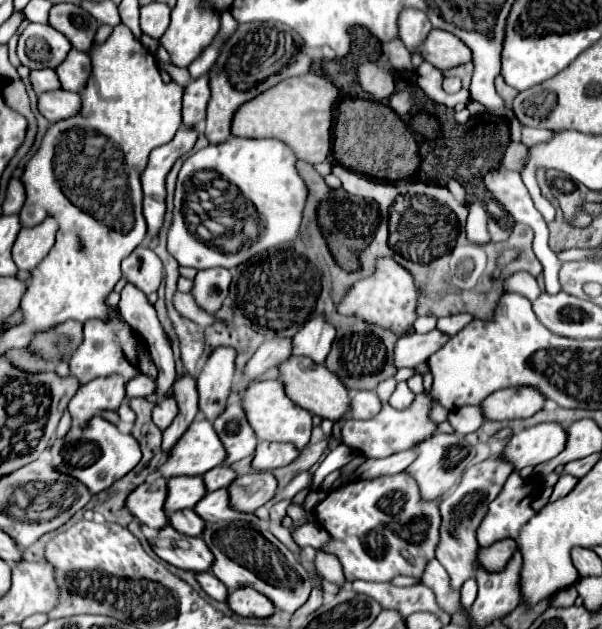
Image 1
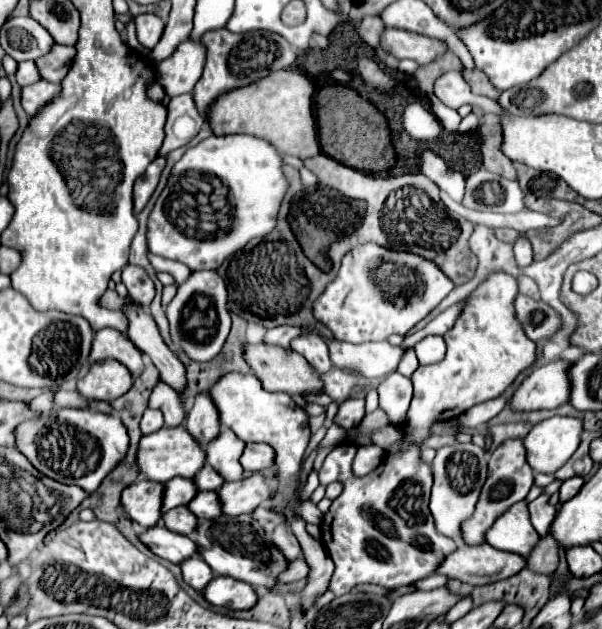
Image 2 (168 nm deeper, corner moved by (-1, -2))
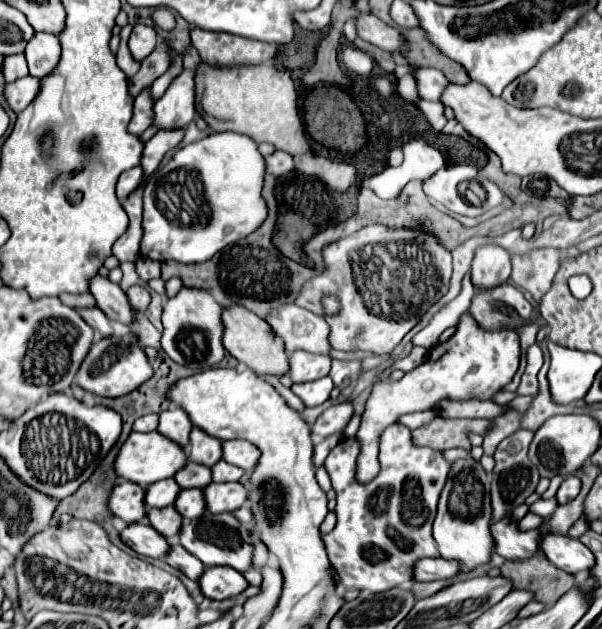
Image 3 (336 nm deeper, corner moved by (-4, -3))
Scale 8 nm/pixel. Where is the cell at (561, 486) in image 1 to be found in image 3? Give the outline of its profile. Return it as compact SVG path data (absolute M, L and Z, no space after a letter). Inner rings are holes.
M568 476L560 484L560 488L556 492L556 500L558 500L558 504L568 504L570 500L574 500L578 496L578 492L580 492L580 480L576 476Z

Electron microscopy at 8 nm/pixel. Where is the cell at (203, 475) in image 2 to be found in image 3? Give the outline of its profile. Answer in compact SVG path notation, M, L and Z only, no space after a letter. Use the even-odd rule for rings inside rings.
M188 462L180 472L176 472L174 480L180 484L180 488L204 488L212 482L212 472L202 464Z

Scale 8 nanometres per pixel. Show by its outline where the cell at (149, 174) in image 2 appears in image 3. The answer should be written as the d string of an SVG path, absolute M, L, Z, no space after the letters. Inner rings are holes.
M140 166L122 172L122 174L120 174L120 180L116 182L116 196L118 196L118 200L120 200L120 202L126 200L128 194L138 188L140 180L142 180L142 168L140 168Z

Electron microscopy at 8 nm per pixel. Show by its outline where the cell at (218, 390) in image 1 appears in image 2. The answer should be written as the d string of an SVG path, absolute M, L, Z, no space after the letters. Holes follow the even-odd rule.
M207 391L199 393L187 415L187 431L205 447L219 435L219 427L221 421L217 415L217 405L213 403L213 399L209 399Z

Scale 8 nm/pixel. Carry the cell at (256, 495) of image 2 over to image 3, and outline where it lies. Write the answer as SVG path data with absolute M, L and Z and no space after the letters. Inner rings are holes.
M210 482L206 488L202 488L204 492L204 502L208 504L208 512L232 512L236 508L240 508L246 500L246 488L240 482L228 482L228 484L216 484Z

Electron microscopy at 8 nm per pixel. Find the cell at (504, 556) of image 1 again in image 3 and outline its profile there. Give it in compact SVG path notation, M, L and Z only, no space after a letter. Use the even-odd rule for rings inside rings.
M424 558L414 564L414 582L434 582L434 580L450 580L456 576L458 564L442 558Z

